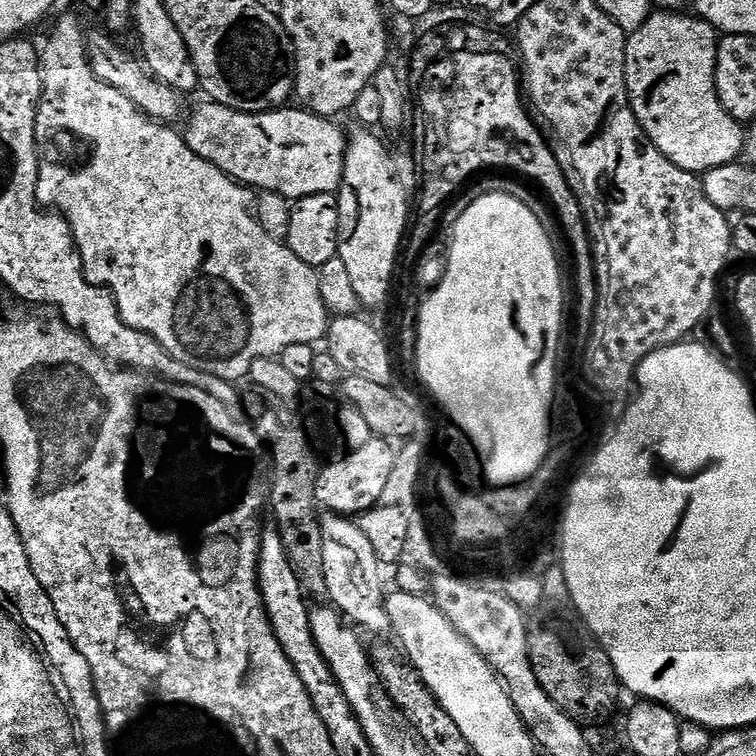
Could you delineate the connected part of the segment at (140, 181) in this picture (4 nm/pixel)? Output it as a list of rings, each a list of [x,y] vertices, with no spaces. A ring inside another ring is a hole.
[[[68,12],[53,26],[44,48],[42,44],[44,89],[36,115],[36,149],[40,155],[36,201],[45,209],[55,210],[70,226],[88,281],[112,291],[120,307],[122,322],[126,322],[126,326],[150,334],[163,346],[166,354],[174,354],[178,362],[186,362],[186,366],[194,366],[194,370],[204,370],[206,374],[214,374],[223,380],[240,382],[243,376],[245,379],[251,373],[253,362],[279,357],[286,346],[319,345],[319,340],[321,343],[327,337],[330,323],[330,313],[322,302],[322,290],[318,290],[319,271],[302,262],[298,254],[288,249],[285,241],[270,238],[259,226],[250,207],[250,200],[248,204],[249,193],[225,172],[218,170],[218,166],[206,162],[206,158],[198,158],[198,154],[190,150],[183,135],[179,131],[175,132],[175,127],[152,119],[140,111],[130,98],[126,98],[122,91],[100,81],[91,69],[85,39],[86,25],[74,13]]]

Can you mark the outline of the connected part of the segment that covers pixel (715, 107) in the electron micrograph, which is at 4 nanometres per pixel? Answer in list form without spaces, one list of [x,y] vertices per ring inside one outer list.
[[[656,10],[648,15],[646,22],[642,22],[638,30],[630,33],[626,46],[624,77],[628,101],[632,104],[642,130],[650,138],[650,142],[658,146],[660,153],[674,162],[674,166],[697,174],[737,163],[745,146],[746,132],[741,121],[726,111],[716,93],[717,43],[717,29],[699,16]]]

